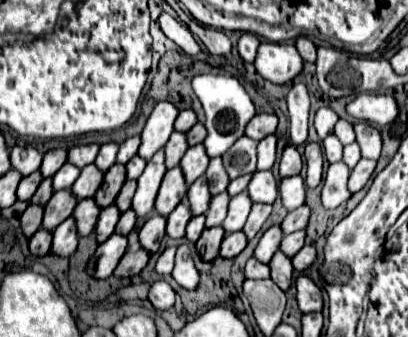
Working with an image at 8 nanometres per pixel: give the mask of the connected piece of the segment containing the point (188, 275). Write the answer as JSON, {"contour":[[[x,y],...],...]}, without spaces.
{"contour":[[[180,245],[178,253],[176,253],[176,267],[172,271],[172,277],[176,279],[176,283],[180,283],[184,289],[196,289],[200,275],[198,269],[194,267],[194,261],[190,257],[190,249],[188,245]]]}

